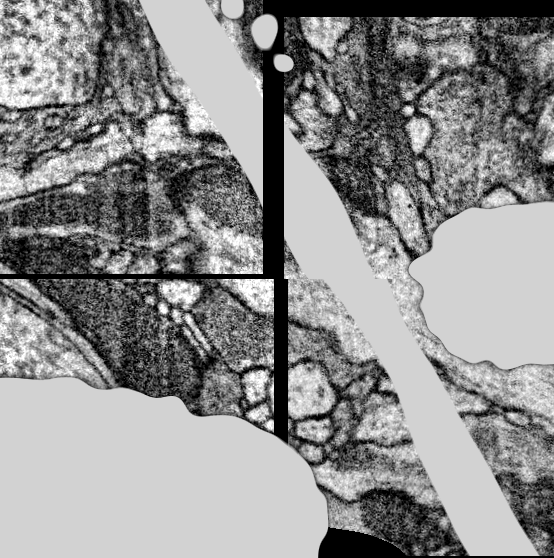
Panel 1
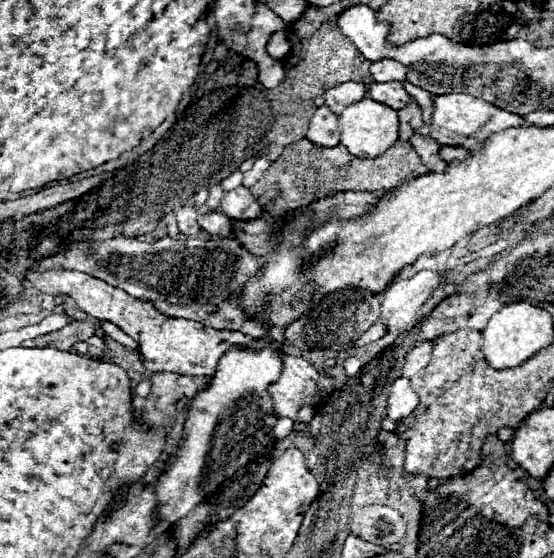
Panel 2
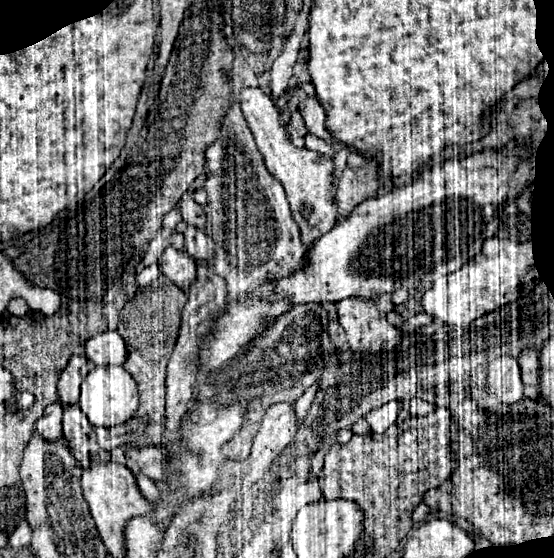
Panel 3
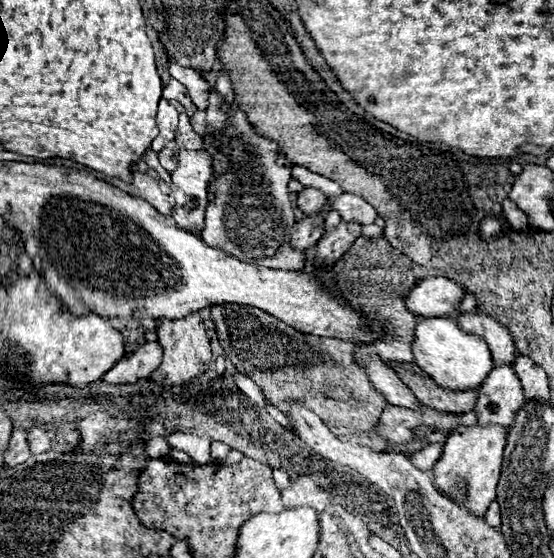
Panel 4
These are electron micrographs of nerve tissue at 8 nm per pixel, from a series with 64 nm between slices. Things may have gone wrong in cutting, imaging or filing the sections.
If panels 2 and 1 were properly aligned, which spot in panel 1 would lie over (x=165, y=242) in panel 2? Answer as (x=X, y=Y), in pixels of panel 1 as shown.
(x=105, y=238)

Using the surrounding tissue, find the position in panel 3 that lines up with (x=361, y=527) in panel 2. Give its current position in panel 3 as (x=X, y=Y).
(x=505, y=363)

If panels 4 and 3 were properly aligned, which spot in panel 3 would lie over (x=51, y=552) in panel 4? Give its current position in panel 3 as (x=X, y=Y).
(x=530, y=503)

